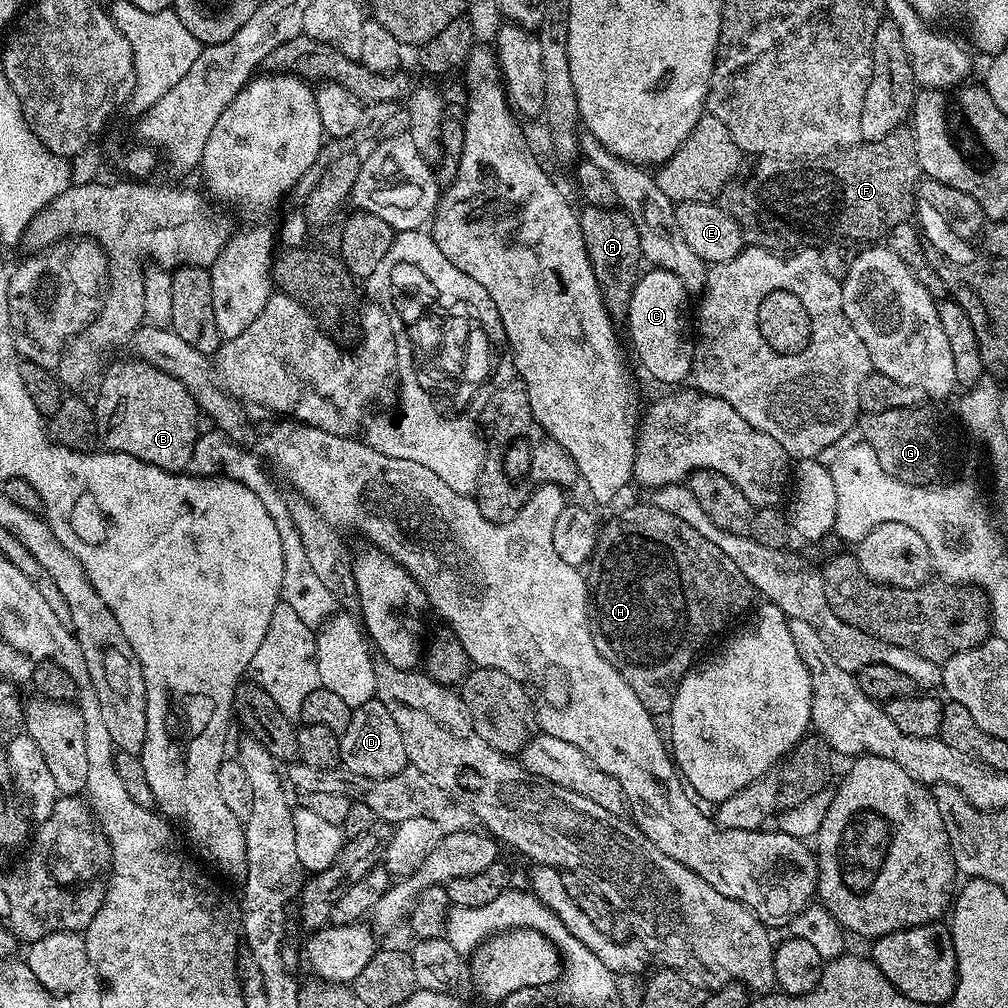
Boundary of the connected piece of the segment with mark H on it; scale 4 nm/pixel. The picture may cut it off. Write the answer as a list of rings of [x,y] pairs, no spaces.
[[[651,502],[618,513],[605,528],[603,525],[599,529],[586,579],[592,637],[598,654],[630,682],[630,690],[638,694],[638,702],[656,718],[663,712],[671,713],[678,686],[684,675],[692,671],[698,660],[696,655],[707,646],[708,639],[718,635],[735,616],[753,607],[752,583],[734,566],[734,561],[726,558],[714,542],[702,538],[694,526],[674,514],[666,514],[666,510],[658,510]]]

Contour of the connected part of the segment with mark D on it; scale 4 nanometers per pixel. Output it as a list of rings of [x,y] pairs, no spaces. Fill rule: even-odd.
[[[373,698],[353,708],[350,726],[339,733],[339,739],[339,763],[347,772],[362,774],[362,778],[390,778],[409,767],[402,730],[398,730],[398,722],[380,700]]]

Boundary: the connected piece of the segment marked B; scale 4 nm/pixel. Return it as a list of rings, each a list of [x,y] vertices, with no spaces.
[[[129,358],[110,364],[99,377],[100,393],[94,399],[99,443],[107,451],[130,454],[150,466],[183,473],[184,467],[193,463],[198,435],[198,409],[186,385],[144,360]]]

